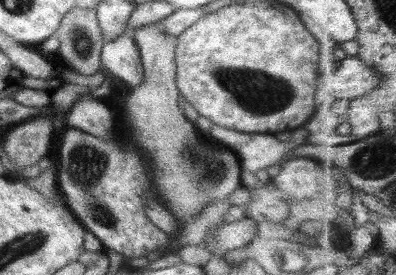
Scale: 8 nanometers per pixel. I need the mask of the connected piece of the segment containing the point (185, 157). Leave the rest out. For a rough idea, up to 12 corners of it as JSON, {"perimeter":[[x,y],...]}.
{"perimeter":[[130,33],[142,83],[130,139],[178,228],[239,186],[239,159],[207,145],[176,104],[177,40]]}

